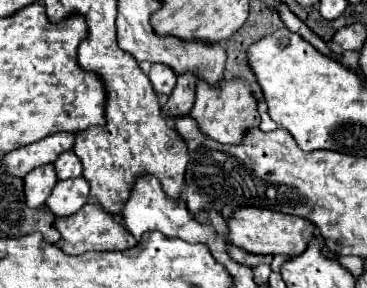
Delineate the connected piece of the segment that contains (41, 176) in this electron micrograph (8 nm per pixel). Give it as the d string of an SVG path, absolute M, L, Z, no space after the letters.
M42 165L32 169L26 177L24 177L24 197L26 197L26 205L36 209L40 205L44 205L44 201L48 199L48 195L52 193L52 187L56 185L56 173L52 165Z

